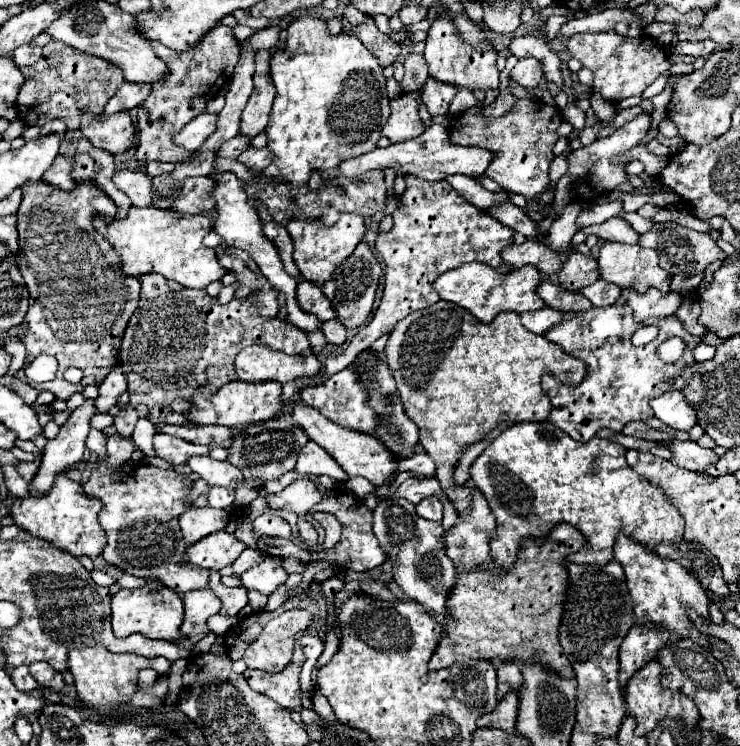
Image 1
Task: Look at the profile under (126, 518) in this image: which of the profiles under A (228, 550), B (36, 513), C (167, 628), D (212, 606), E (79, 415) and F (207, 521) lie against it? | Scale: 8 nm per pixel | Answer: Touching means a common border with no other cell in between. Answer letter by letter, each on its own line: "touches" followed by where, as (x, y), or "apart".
A: touches (196, 563)
B: touches (98, 516)
C: touches (166, 586)
D: touches (194, 589)
E: touches (85, 439)
F: touches (180, 527)

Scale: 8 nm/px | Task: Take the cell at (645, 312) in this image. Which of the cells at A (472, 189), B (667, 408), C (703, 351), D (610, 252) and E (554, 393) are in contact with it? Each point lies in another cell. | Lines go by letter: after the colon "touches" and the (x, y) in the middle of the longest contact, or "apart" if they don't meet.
A: apart
B: apart
C: apart
D: touches (647, 290)
E: touches (632, 312)

